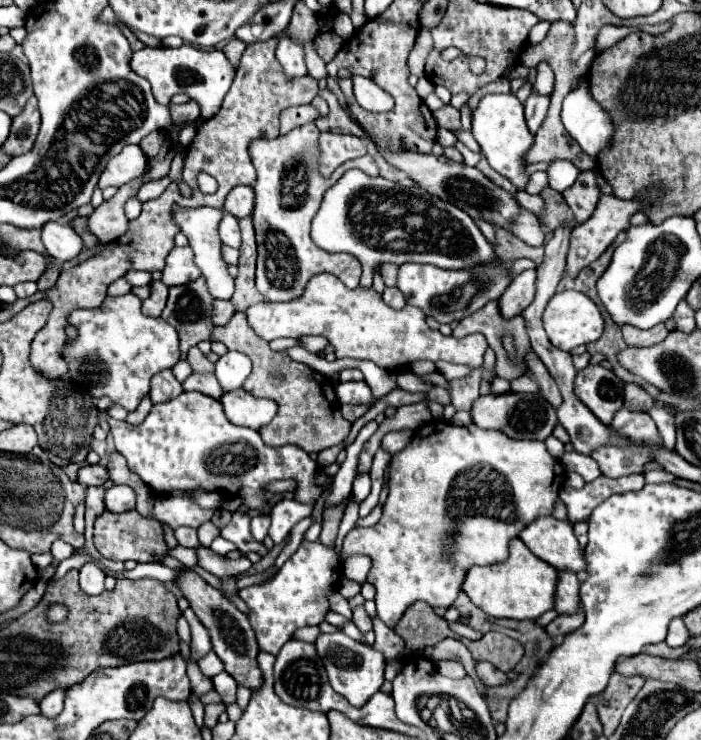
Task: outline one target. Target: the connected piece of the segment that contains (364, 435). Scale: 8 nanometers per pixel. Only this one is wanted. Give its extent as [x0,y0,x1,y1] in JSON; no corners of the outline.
[321,422,377,510]

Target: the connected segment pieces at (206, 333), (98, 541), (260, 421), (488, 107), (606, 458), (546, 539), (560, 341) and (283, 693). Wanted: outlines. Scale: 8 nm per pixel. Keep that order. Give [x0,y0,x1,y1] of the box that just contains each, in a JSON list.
[[161,278,211,360],[95,510,169,562],[221,388,277,430],[471,94,533,190],[591,410,663,478],[519,516,587,570],[543,290,603,352],[275,640,349,716]]

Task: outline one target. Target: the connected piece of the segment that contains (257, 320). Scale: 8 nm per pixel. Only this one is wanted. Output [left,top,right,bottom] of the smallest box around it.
[245,274,487,370]

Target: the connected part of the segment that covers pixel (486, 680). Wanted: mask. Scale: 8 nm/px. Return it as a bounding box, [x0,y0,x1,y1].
[475,662,509,686]

